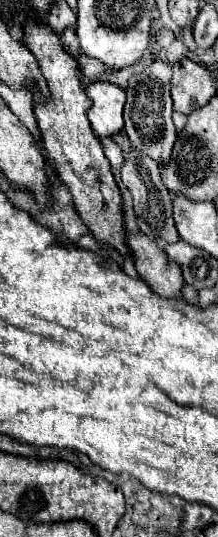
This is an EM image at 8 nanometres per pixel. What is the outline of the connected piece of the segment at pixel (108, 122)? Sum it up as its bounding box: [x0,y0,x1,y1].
[85,82,123,138]

